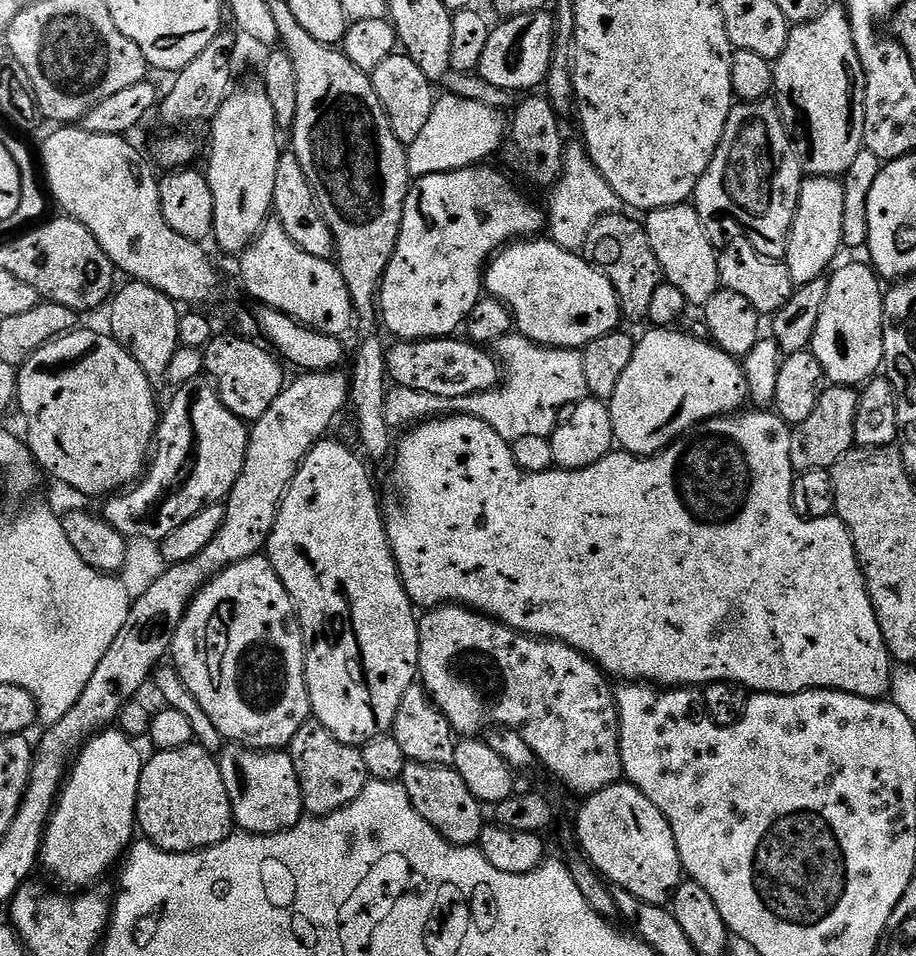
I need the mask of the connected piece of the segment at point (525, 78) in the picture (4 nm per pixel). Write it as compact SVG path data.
M541 10L525 16L514 16L500 23L504 24L497 23L490 34L490 42L486 42L478 69L479 76L491 86L513 94L539 89L536 87L539 84L541 87L547 81L548 68L552 65L552 43L556 37L553 13Z

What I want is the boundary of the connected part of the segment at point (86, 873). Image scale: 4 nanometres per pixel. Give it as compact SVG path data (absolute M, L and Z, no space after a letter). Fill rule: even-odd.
M105 730L92 737L83 748L80 749L71 765L70 771L64 781L64 787L60 790L60 799L56 801L56 809L52 812L52 817L48 820L48 828L44 831L44 841L40 847L40 864L45 868L54 879L60 884L65 884L68 890L88 890L93 887L95 880L100 880L116 863L121 863L122 857L131 849L134 843L134 837L137 835L138 825L136 823L136 803L138 802L138 782L142 778L145 757L140 756L136 749L137 741L125 732L119 730Z

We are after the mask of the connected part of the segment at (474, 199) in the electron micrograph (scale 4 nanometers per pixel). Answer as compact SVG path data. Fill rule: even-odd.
M477 166L475 168L463 168L462 170L454 170L453 172L439 172L438 174L426 174L425 176L415 177L411 181L408 197L404 203L404 213L402 214L402 226L400 227L400 237L394 246L394 254L390 258L390 262L384 271L384 281L380 283L380 291L378 293L378 316L382 321L382 328L389 332L390 335L396 336L397 341L402 340L438 340L448 338L453 335L452 332L456 327L463 325L467 321L470 310L474 310L474 306L482 298L482 289L484 288L484 274L488 266L489 260L500 251L501 248L513 243L519 242L525 238L536 238L545 231L546 228L546 212L543 207L540 208L536 204L531 204L514 185L503 171L499 172L496 168L488 168L489 166Z

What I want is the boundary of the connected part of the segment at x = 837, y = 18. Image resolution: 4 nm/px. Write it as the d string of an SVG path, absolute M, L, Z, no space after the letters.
M829 6L825 8L824 13L817 20L795 25L788 33L786 50L774 61L772 73L774 74L774 82L772 83L774 103L780 109L780 116L784 120L784 126L788 129L789 136L792 137L794 151L800 160L801 173L805 177L843 177L844 173L850 170L850 165L853 164L854 158L858 158L858 154L864 148L864 71L862 70L862 62L858 58L858 50L854 46L854 34L852 33L852 23L848 21L848 9L843 6L837 6L837 8Z

